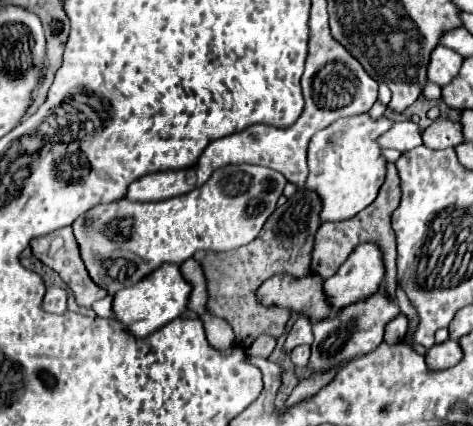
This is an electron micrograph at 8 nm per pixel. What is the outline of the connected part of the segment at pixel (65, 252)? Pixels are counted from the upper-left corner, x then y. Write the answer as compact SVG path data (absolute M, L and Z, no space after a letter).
M65 226L65 228L59 228L51 234L45 234L45 236L39 236L39 238L33 238L31 240L31 250L35 254L35 258L39 258L45 266L53 268L61 280L71 288L75 300L79 306L91 306L93 302L101 300L107 296L107 290L99 288L87 274L85 266L83 266L83 260L79 256L79 246L75 244L75 236L73 236L73 228L71 226Z

